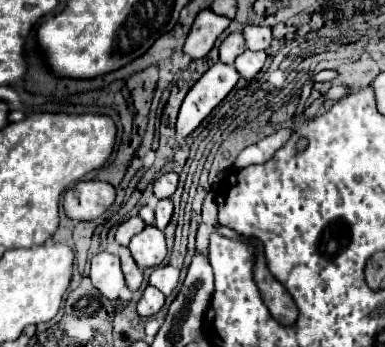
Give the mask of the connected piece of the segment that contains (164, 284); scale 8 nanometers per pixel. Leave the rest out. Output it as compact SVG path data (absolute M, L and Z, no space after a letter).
M162 265L162 267L156 267L150 275L150 285L154 285L156 289L160 289L164 295L170 295L172 289L176 287L178 283L178 275L180 271L172 265Z

